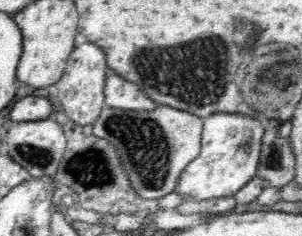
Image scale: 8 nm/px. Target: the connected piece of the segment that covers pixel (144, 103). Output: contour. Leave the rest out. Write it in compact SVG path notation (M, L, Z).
M114 72L107 74L104 93L105 105L108 108L152 111L159 105L152 101L135 83Z

